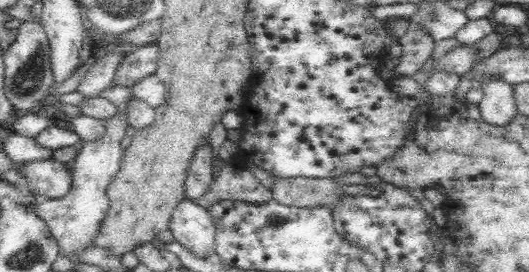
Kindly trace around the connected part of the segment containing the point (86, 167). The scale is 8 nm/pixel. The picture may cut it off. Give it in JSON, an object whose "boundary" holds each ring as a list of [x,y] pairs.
{"boundary":[[[108,86],[99,97],[108,99],[116,106],[116,112],[112,117],[102,120],[104,131],[102,135],[90,141],[83,141],[83,146],[75,157],[73,171],[73,182],[70,191],[61,198],[50,199],[41,197],[33,201],[26,201],[28,208],[36,212],[46,226],[50,228],[54,239],[59,245],[60,253],[68,256],[77,254],[79,251],[91,247],[92,235],[96,235],[100,227],[100,219],[106,213],[108,198],[106,198],[106,187],[108,187],[112,177],[118,173],[123,156],[120,140],[126,135],[126,127],[129,121],[127,113],[131,105],[136,101],[134,89],[122,86]]]}

